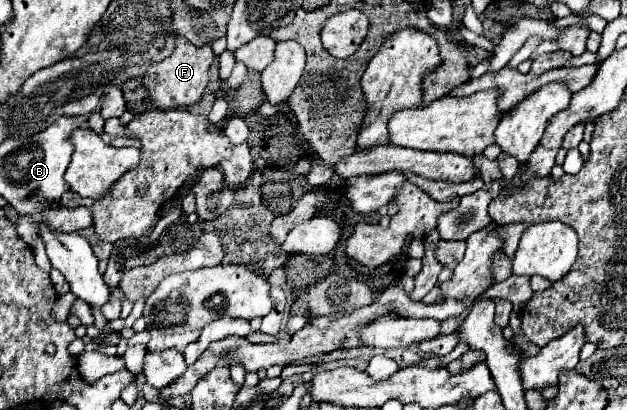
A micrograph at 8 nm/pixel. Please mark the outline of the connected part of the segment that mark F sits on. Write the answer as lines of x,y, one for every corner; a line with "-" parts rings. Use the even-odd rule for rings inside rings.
176,35
172,55
160,63
150,65
144,75
144,87
148,91
152,105
156,109
180,109
180,107
190,107
198,103
208,85
208,69
212,59
214,59
214,53
210,45
194,47
190,41

